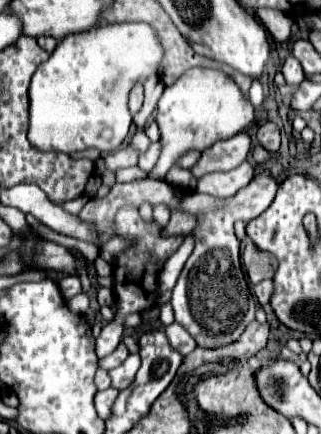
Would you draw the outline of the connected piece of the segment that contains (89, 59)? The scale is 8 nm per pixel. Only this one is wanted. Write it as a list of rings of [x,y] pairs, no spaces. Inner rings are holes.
[[[105,23],[91,33],[73,33],[63,37],[51,57],[41,63],[31,77],[29,85],[29,141],[35,149],[49,153],[77,153],[89,147],[99,151],[117,151],[131,127],[129,113],[129,93],[137,83],[147,81],[151,75],[157,75],[159,63],[163,59],[163,45],[157,37],[157,31],[145,23]]]

